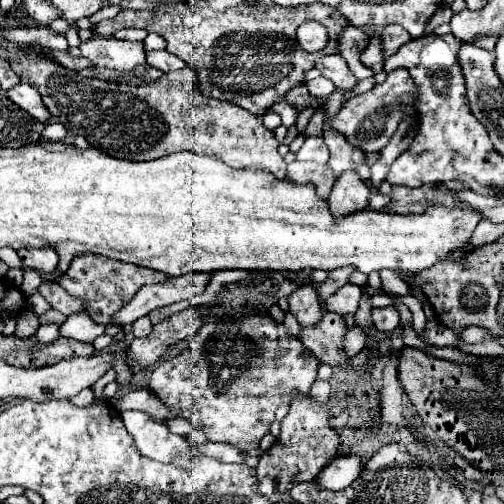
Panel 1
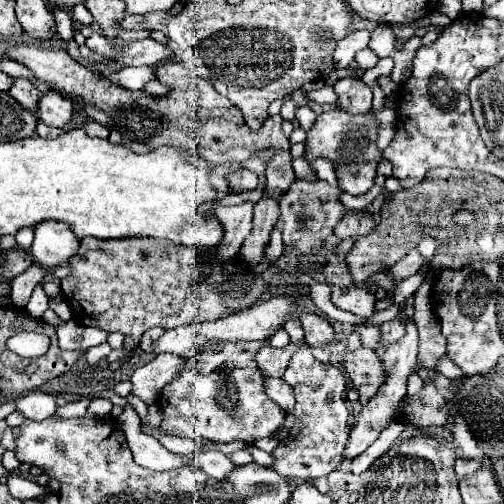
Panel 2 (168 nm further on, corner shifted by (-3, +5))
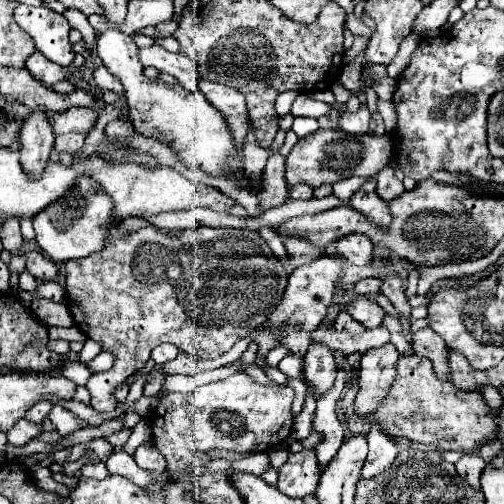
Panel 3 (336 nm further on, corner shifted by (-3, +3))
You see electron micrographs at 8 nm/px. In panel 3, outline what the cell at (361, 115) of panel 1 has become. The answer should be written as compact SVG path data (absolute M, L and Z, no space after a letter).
M318 129L312 135L298 139L286 157L286 181L288 185L308 183L310 187L320 187L324 183L336 183L354 175L372 177L392 161L392 139L388 135L348 135L338 129Z

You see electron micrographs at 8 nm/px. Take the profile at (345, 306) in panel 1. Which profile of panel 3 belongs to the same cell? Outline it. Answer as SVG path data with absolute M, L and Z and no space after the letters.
M354 297L344 305L344 309L352 315L352 319L362 323L366 329L378 327L384 317L384 309L374 299L368 297Z

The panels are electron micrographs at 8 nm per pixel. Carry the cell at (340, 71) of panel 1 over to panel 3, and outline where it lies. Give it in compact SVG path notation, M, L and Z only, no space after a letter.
M368 105L358 107L358 111L344 111L340 121L338 121L338 129L346 131L346 133L368 133L368 125L370 125L370 111Z

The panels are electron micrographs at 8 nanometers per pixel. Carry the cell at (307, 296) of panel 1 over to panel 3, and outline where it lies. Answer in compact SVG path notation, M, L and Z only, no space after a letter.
M316 341L310 345L306 357L304 357L304 369L310 383L316 385L316 397L320 397L336 379L338 365L334 351L328 349L324 343Z

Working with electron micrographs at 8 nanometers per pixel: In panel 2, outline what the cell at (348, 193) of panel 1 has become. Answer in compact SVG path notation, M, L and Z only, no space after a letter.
M346 211L342 221L336 225L334 235L338 239L354 239L366 237L376 229L376 223L372 221L372 215L368 211Z

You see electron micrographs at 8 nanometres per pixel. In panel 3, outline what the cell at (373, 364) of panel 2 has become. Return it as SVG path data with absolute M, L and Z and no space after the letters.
M400 355L396 379L388 389L388 395L380 399L372 415L362 415L362 421L372 427L378 425L388 437L428 443L442 451L472 453L482 441L496 437L496 419L488 415L488 407L480 393L462 391L450 381L440 381L434 375L432 361L420 355Z

